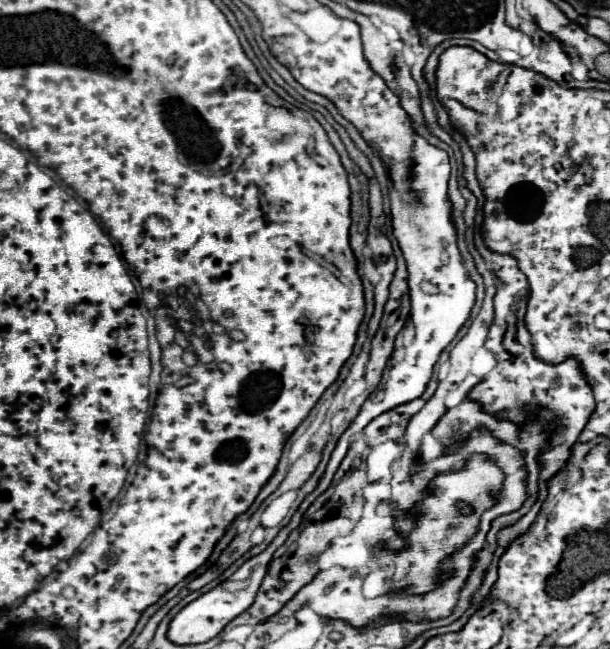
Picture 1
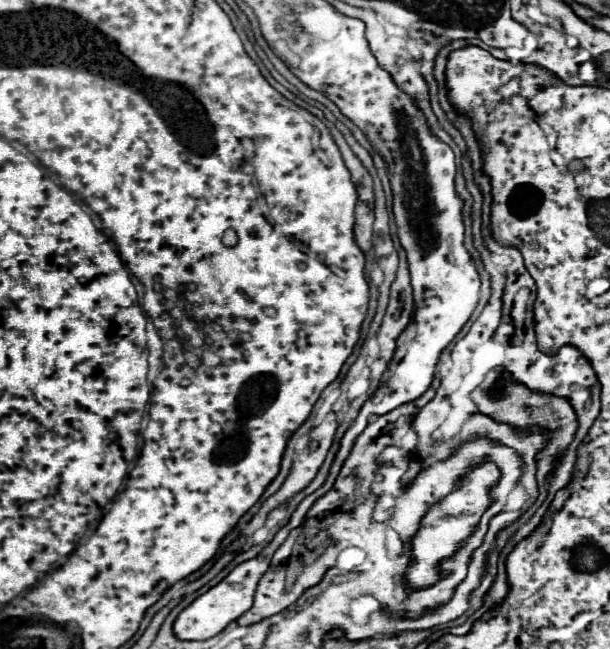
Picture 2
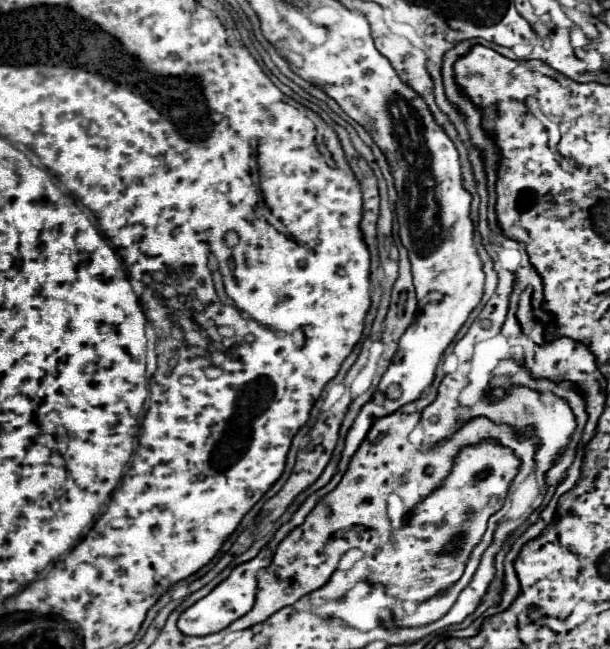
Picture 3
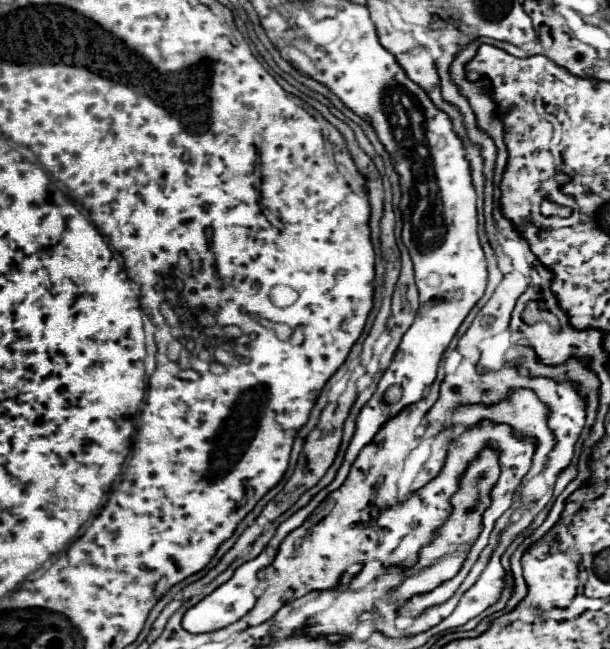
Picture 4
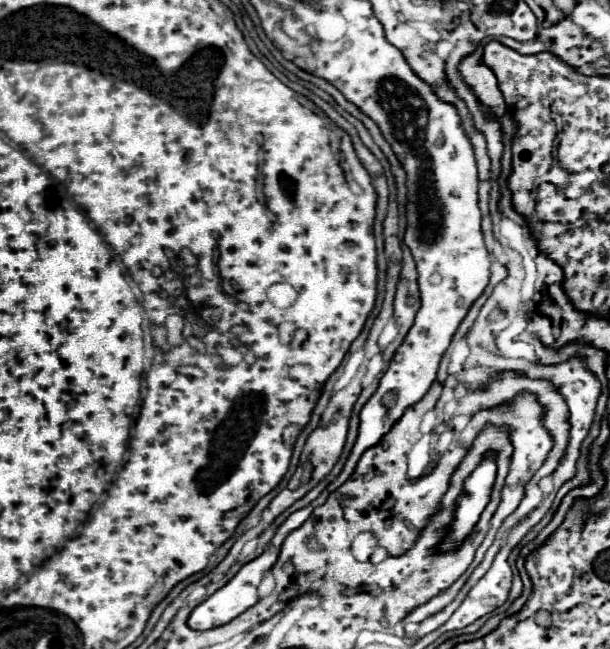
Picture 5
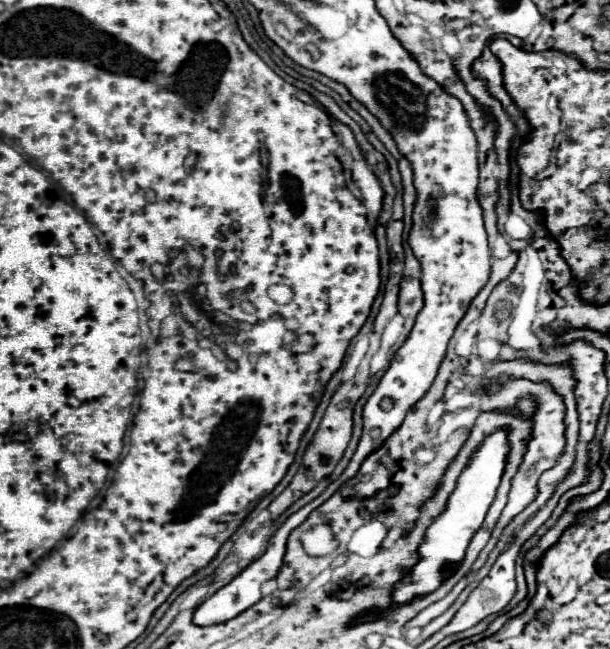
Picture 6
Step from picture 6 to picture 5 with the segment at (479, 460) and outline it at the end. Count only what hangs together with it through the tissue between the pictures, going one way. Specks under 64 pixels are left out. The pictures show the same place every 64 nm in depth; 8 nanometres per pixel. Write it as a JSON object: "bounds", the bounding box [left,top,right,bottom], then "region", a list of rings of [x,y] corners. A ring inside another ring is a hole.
{"bounds":[442,456,496,550],"region":[[[488,456],[464,482],[464,496],[458,498],[458,510],[456,518],[452,522],[452,530],[442,542],[442,550],[452,550],[458,548],[468,532],[474,528],[476,520],[480,518],[480,512],[488,504],[490,490],[496,478],[496,462]]]}

